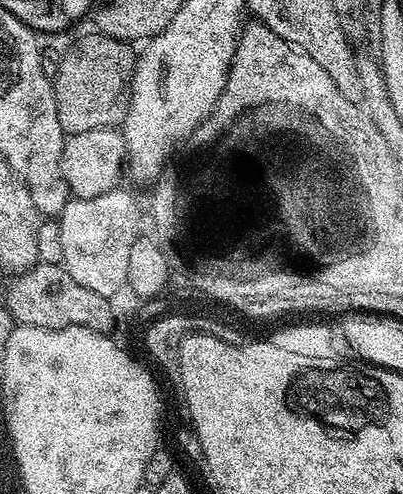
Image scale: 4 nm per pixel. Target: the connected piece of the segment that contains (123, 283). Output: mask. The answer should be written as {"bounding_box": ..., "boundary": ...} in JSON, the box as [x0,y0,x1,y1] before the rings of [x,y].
{"bounding_box":[61,189,143,297],"boundary":[[[124,189],[108,191],[90,199],[70,198],[61,210],[61,259],[65,271],[86,289],[100,295],[116,297],[127,287],[127,264],[131,258],[131,245],[143,228],[140,202],[136,202]]]}

